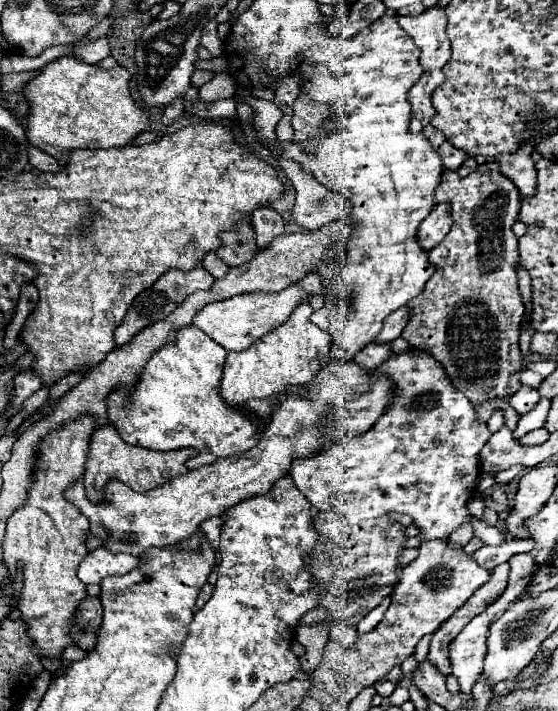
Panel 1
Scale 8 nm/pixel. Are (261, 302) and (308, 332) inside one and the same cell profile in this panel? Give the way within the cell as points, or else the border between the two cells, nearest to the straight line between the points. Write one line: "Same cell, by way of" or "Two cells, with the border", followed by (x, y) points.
Two cells, with the border (227, 352), (247, 349), (258, 339), (283, 325), (298, 305), (308, 303)

